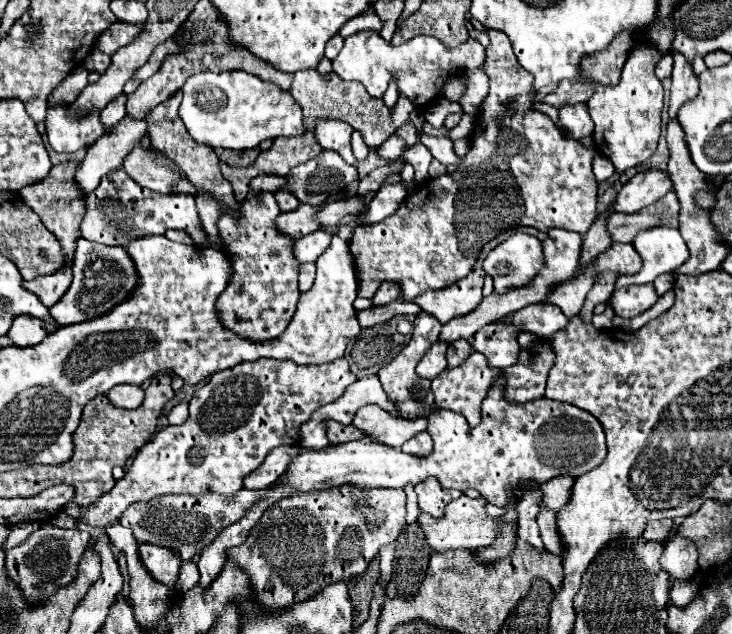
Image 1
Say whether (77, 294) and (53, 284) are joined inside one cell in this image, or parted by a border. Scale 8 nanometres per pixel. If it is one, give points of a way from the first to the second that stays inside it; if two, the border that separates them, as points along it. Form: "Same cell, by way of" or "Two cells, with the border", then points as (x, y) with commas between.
Two cells, with the border (49, 308), (59, 303), (60, 299), (63, 299), (66, 291), (70, 288), (73, 281), (72, 265)

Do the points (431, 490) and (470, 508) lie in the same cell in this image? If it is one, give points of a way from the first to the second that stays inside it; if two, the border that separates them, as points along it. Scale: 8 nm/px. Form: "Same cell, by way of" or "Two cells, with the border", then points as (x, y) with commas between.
Two cells, with the border (421, 512), (428, 513), (428, 515), (435, 518), (441, 517), (445, 513), (445, 508), (463, 494)

